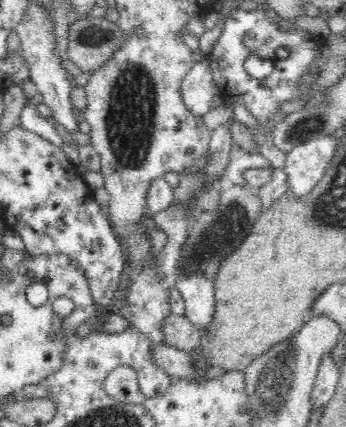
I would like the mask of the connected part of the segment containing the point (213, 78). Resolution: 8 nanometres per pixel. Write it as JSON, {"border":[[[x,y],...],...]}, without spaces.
{"border":[[[207,57],[195,62],[185,75],[180,89],[188,111],[201,117],[209,113],[215,96],[221,95],[220,84],[217,75],[212,72]]]}

